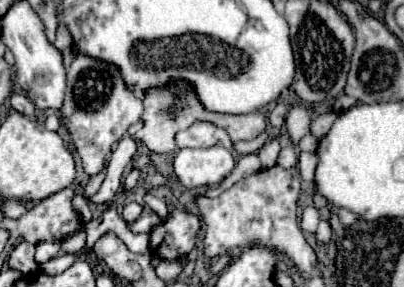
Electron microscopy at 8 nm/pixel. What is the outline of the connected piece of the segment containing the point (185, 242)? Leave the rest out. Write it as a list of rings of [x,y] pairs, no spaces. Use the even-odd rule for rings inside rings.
[[[171,208],[171,218],[163,224],[159,224],[151,232],[151,254],[157,254],[163,260],[177,260],[185,254],[189,254],[189,214],[179,212],[177,208]]]

